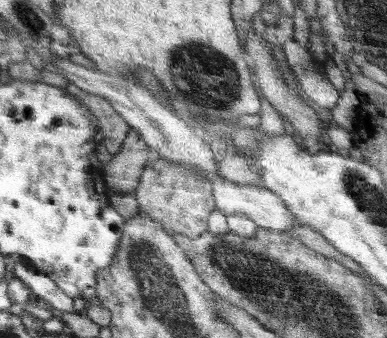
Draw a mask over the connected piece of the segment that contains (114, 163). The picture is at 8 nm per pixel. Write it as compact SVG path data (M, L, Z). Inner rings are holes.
M132 128L126 134L120 152L112 156L104 169L103 177L108 189L116 193L134 192L139 185L138 181L142 181L146 163L148 147L139 131Z

